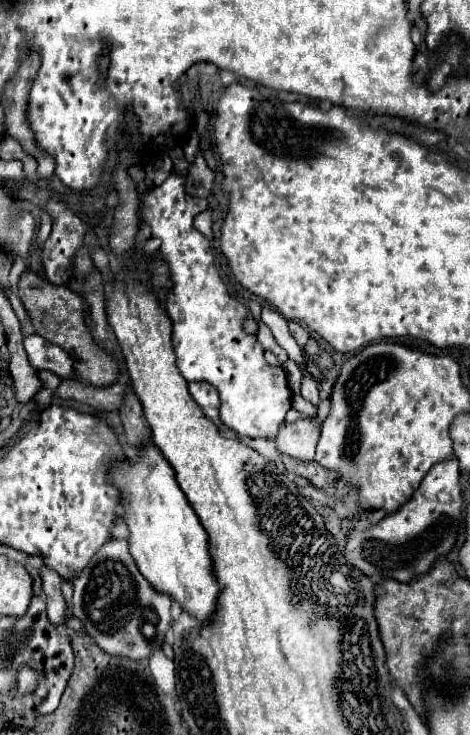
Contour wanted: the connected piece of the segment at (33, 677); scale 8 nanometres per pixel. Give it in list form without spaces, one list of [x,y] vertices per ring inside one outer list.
[[[23,666],[19,670],[19,676],[17,676],[17,694],[27,694],[27,692],[33,692],[37,686],[37,672],[31,670],[29,666]]]

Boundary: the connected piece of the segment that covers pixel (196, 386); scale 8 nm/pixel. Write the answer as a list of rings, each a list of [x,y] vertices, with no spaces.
[[[189,382],[189,392],[195,398],[195,402],[203,408],[205,416],[213,420],[217,426],[223,426],[219,420],[219,394],[217,390],[207,382]]]

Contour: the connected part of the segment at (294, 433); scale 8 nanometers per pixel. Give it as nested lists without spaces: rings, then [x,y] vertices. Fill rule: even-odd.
[[[299,418],[293,424],[283,424],[275,438],[277,450],[285,456],[311,462],[315,456],[315,446],[319,440],[317,420]]]

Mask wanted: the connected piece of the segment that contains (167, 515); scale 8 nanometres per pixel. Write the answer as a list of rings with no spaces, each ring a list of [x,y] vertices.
[[[151,442],[147,454],[113,464],[109,468],[109,482],[121,492],[121,502],[125,502],[123,518],[129,528],[129,552],[141,574],[155,590],[173,596],[183,610],[207,622],[213,616],[219,594],[209,558],[207,532],[179,488],[171,464]]]

